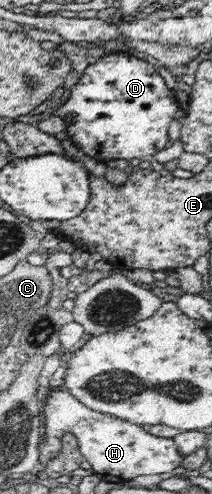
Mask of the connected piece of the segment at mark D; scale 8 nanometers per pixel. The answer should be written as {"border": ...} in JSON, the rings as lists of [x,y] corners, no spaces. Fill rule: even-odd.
{"border":[[[124,51],[111,52],[90,64],[79,81],[71,87],[70,97],[63,102],[55,115],[61,119],[72,118],[65,126],[68,139],[80,150],[97,161],[122,160],[128,166],[141,164],[155,157],[159,150],[165,149],[169,136],[167,129],[179,111],[173,89],[169,89],[163,77],[153,64],[144,61],[140,55]]]}

